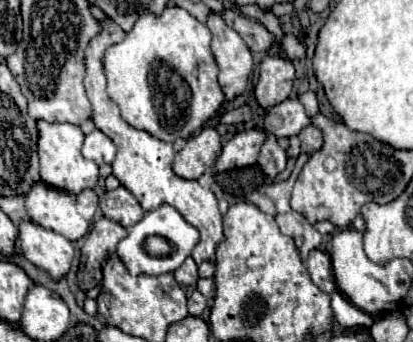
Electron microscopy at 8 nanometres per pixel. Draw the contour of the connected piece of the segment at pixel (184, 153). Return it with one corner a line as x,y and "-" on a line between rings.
211,127
201,129
201,133
187,139
185,147
177,153
173,161
173,171
183,179
199,179
207,169
211,169
221,153
219,133

